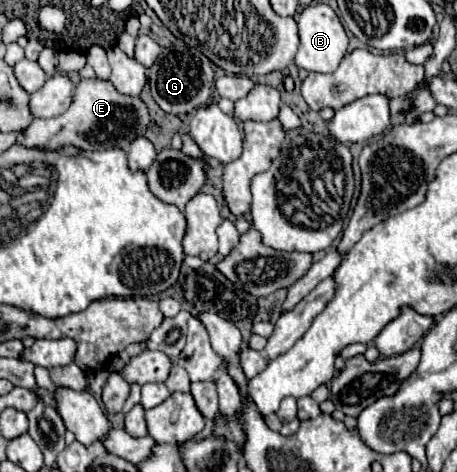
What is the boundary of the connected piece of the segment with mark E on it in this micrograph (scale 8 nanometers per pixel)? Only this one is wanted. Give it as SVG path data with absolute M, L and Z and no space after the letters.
M82 80L74 90L70 108L64 114L46 120L32 120L28 130L18 134L16 144L40 150L62 150L66 146L76 146L88 152L108 148L128 150L136 136L144 136L148 124L148 108L140 98L120 94L108 80Z

